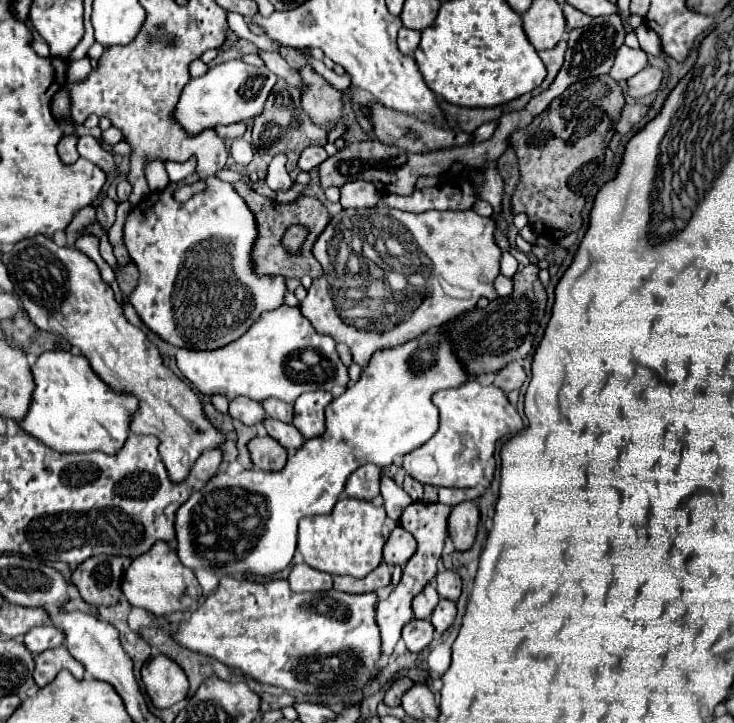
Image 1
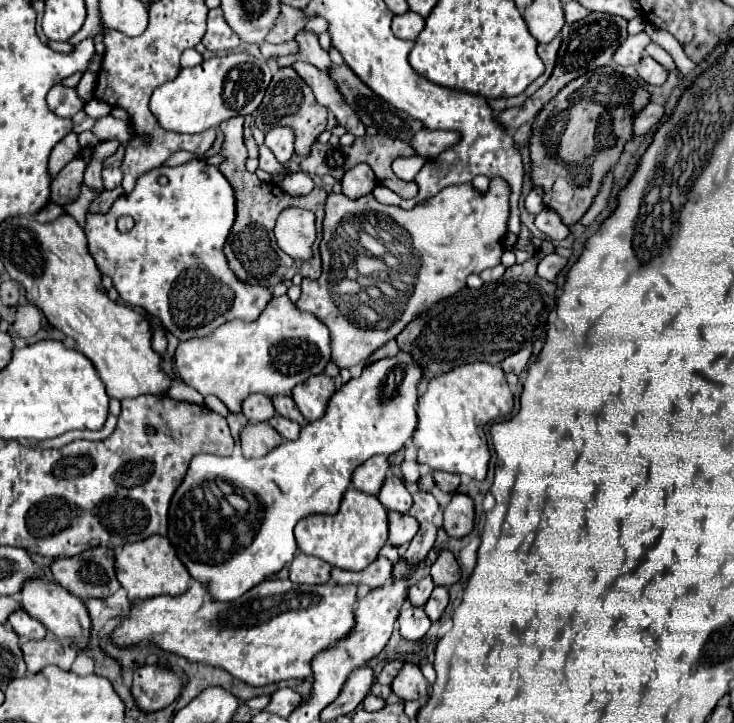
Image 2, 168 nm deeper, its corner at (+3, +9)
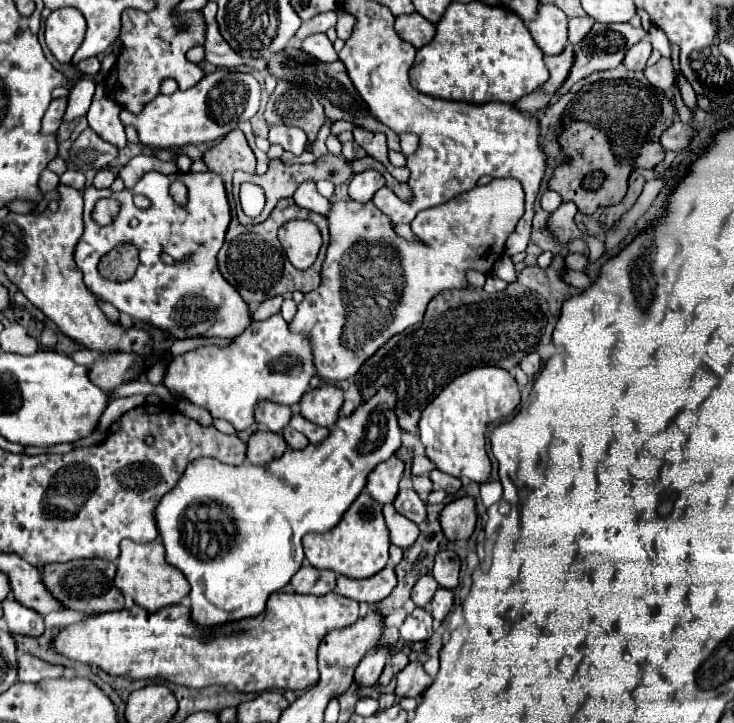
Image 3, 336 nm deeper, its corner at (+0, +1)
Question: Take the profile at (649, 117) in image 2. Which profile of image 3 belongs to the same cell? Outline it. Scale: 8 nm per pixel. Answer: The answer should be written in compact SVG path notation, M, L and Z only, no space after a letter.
M675 118L673 126L663 132L663 148L673 150L673 152L681 152L689 146L693 136L695 136L695 130L691 126L683 124L679 118Z

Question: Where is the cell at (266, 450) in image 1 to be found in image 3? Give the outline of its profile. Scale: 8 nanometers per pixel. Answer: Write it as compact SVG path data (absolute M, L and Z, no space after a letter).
M255 432L247 442L247 460L257 466L265 466L267 462L279 458L287 450L287 442L281 434L275 432Z

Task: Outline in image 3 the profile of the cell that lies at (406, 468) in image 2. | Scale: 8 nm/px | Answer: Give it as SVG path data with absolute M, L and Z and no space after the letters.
M417 456L417 458L413 460L413 468L411 468L411 472L413 472L415 476L419 476L419 474L427 474L427 472L431 472L431 468L435 468L435 464L433 464L429 458L425 458L425 456Z

